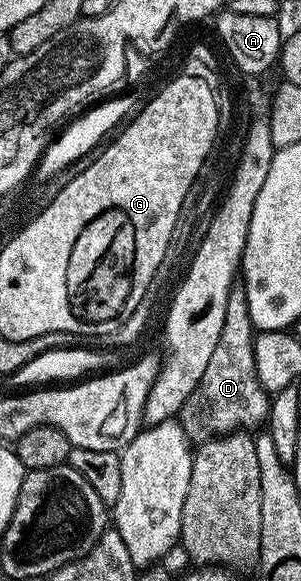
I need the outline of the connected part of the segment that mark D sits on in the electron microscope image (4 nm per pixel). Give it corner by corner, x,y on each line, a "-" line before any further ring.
235,290
229,295
223,334
219,334
215,354
211,354
211,362
207,362
207,370
203,370
203,378
199,378
199,386
195,386
191,398
187,398
179,413
179,422
194,445
204,444
214,436
225,436
229,432
254,430
268,421
271,396
259,382
255,370
254,335
245,293

